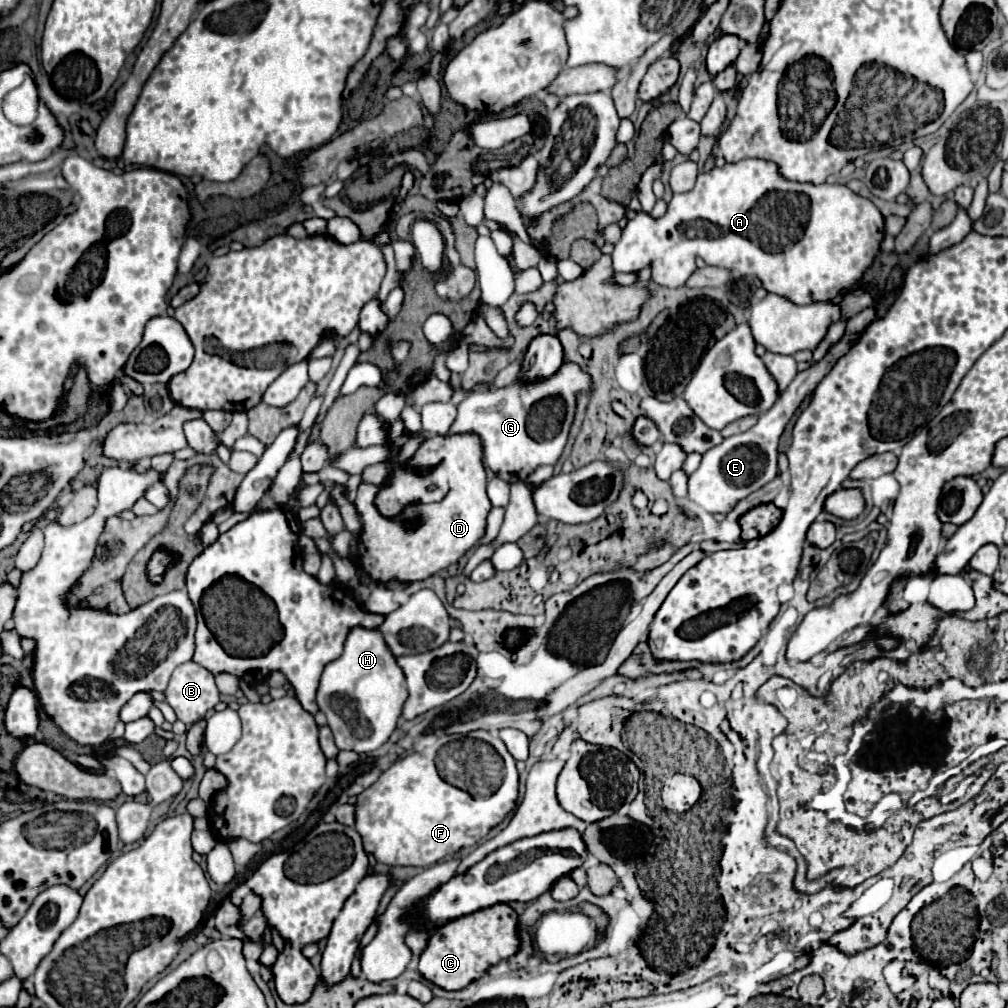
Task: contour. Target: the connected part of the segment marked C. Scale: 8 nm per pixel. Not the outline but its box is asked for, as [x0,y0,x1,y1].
[419,904,519,990]

